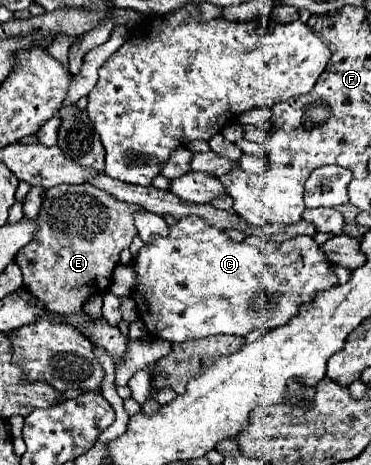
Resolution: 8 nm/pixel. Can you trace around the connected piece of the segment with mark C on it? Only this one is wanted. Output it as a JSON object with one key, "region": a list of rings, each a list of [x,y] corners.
{"region":[[[194,216],[180,218],[172,224],[168,236],[152,236],[152,240],[142,246],[138,256],[132,260],[132,268],[136,272],[132,298],[138,306],[138,318],[144,322],[150,336],[166,336],[172,344],[200,340],[212,334],[246,336],[256,328],[272,330],[296,316],[298,306],[310,302],[320,290],[328,290],[338,284],[320,246],[310,236],[296,236],[286,242],[268,242],[266,246],[250,246],[230,240],[224,230],[218,230],[216,226],[210,226],[210,222]]]}

